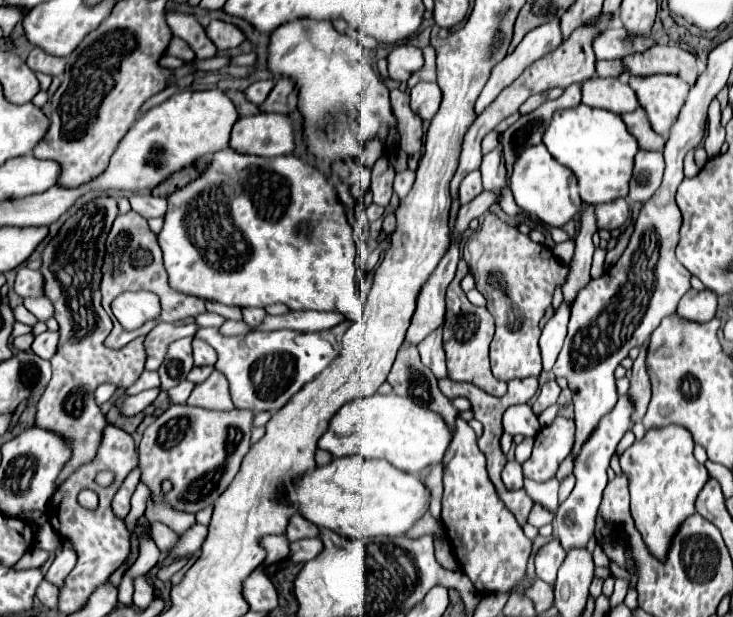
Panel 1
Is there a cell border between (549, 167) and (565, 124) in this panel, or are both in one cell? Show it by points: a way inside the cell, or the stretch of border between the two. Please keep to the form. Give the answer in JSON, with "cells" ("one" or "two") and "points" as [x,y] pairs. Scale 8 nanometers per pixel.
{"cells":"two","points":[[542,143],[553,155],[553,158],[557,159],[557,162],[568,166],[573,171],[573,174],[576,174],[579,194],[584,205]]}

